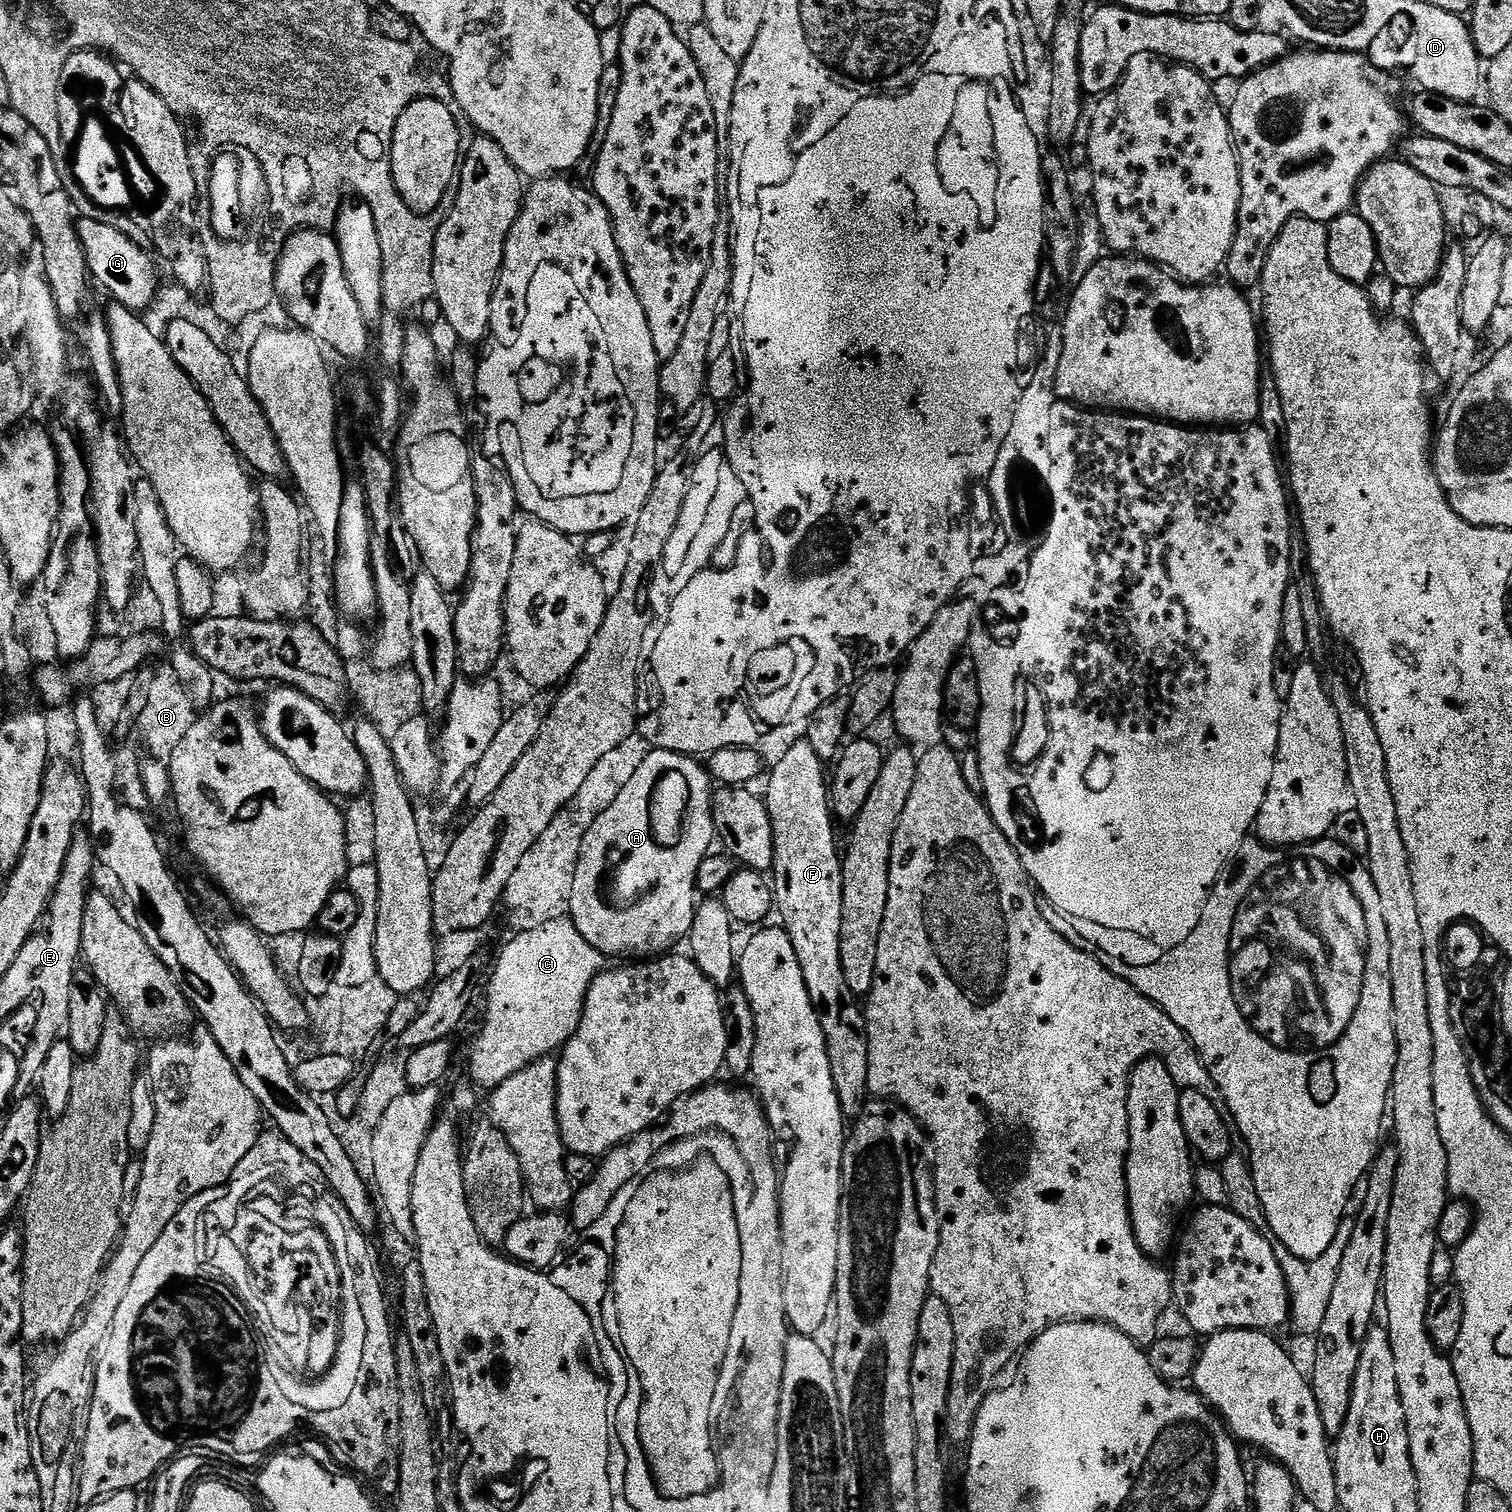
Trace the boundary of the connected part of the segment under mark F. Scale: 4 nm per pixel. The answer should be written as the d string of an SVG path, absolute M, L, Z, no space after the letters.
M806 738L796 740L767 773L766 803L774 830L774 908L784 921L782 927L798 954L806 990L820 1016L834 1074L834 1090L845 1117L863 1114L870 1100L868 1090L868 1030L858 997L846 986L840 961L842 890L844 866L841 849L836 849L836 828L832 825L830 780L824 776L825 761Z

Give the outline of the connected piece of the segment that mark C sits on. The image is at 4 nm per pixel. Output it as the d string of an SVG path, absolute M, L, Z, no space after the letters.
M563 918L546 922L545 925L538 926L536 929L528 929L515 933L514 938L503 948L492 972L492 976L486 982L486 998L488 1006L486 1008L486 1020L482 1026L480 1036L475 1040L472 1052L470 1054L470 1076L475 1082L484 1087L485 1090L497 1088L506 1079L512 1077L516 1073L520 1073L526 1066L533 1064L538 1060L551 1057L553 1054L559 1053L567 1044L568 1039L572 1037L578 1030L580 1019L584 1013L584 1003L586 1002L586 994L590 990L590 986L594 982L594 978L599 972L605 971L606 958L594 946L590 946L590 942L586 942L586 938L582 938L582 934L576 929L571 919Z

